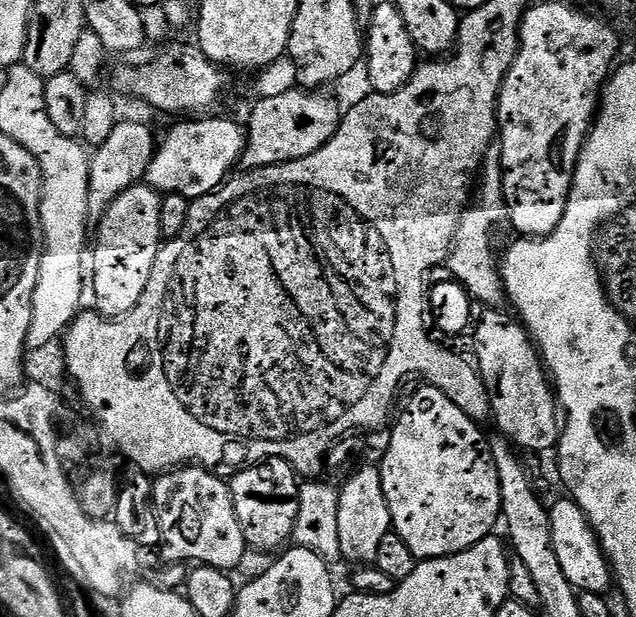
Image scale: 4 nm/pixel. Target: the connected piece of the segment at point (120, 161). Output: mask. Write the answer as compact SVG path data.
M121 119L114 126L114 130L110 130L110 138L106 138L106 142L102 142L91 153L91 165L89 170L89 214L93 221L99 222L103 220L105 214L108 213L109 206L118 199L126 190L137 187L147 177L148 167L153 156L156 155L158 147L157 137L152 137L152 132L144 124L139 124L136 120Z

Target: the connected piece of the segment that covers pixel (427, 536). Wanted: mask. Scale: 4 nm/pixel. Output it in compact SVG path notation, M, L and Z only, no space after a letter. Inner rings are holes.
M423 386L408 400L408 405L404 408L404 413L400 417L397 415L396 429L392 432L392 437L388 440L388 449L384 452L384 461L378 464L380 469L380 477L382 478L382 490L386 494L386 502L390 506L390 518L392 519L392 531L397 532L402 538L402 542L406 542L406 546L410 546L410 550L414 550L417 561L433 560L439 556L453 556L462 550L466 550L470 546L474 546L478 542L482 542L482 538L493 535L492 528L501 519L500 511L500 479L498 478L498 470L496 463L492 457L492 450L489 441L484 441L481 425L475 424L466 414L462 414L462 410L458 410L458 406L454 406L454 402L450 402L450 398L446 398L446 394L442 394L442 390L431 386Z

